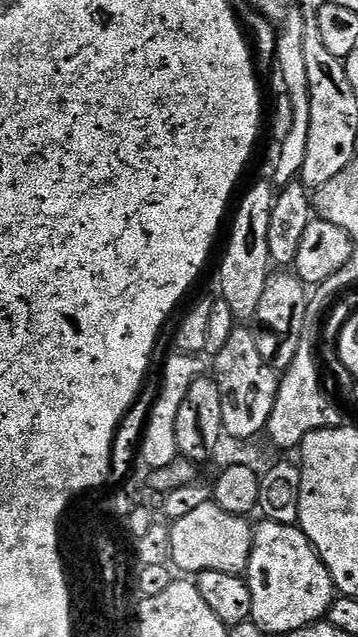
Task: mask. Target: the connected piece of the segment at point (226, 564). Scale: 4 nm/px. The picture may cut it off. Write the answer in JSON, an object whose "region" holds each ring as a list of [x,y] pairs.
{"region":[[[213,503],[200,505],[192,513],[180,519],[175,519],[169,524],[170,531],[170,563],[179,571],[187,571],[187,576],[197,577],[202,571],[215,571],[216,573],[232,573],[242,575],[246,566],[250,564],[250,550],[254,544],[254,532],[249,518],[232,513],[224,513]]]}

